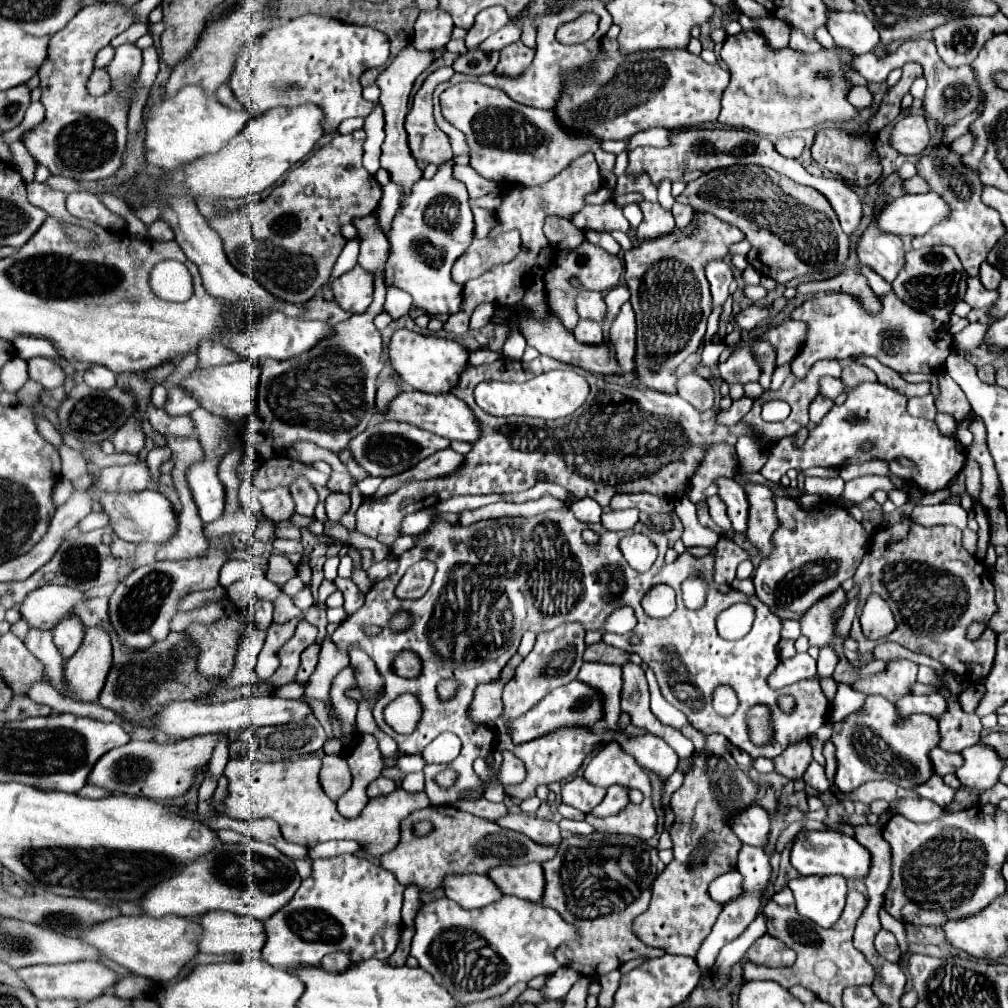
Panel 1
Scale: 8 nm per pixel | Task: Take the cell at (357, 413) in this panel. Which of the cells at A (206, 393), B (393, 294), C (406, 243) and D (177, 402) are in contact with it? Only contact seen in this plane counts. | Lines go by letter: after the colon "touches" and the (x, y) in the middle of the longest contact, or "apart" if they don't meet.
A: touches (258, 387)
B: touches (384, 299)
C: touches (383, 281)
D: apart

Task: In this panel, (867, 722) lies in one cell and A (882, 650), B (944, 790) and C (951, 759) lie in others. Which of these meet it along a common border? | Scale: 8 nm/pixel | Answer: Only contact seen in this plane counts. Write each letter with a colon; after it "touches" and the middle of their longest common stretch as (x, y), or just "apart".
A: apart
B: touches (924, 783)
C: touches (931, 759)

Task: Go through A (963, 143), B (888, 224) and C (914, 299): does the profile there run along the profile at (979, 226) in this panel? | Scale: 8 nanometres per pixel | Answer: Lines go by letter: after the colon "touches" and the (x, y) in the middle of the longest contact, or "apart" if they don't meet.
A: touches (952, 151)
B: touches (942, 219)
C: touches (959, 259)

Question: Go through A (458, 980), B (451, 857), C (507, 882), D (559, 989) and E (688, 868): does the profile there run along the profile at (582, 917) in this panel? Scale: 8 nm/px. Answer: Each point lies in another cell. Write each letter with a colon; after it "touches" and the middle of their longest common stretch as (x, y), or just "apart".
A: touches (569, 923)
B: touches (552, 857)
C: touches (545, 879)
D: touches (572, 969)
E: touches (643, 912)

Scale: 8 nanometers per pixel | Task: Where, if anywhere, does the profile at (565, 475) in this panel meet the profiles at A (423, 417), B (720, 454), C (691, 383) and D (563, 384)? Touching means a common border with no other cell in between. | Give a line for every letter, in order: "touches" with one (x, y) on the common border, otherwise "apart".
A: touches (472, 412)
B: touches (709, 448)
C: touches (691, 404)
D: touches (528, 416)

